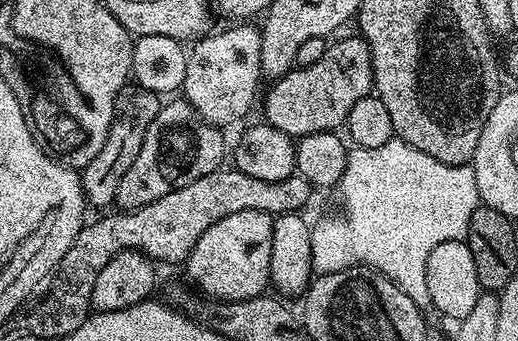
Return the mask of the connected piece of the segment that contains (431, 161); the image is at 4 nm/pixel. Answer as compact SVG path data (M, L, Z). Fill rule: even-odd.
M396 137L377 149L352 146L347 153L347 168L339 182L337 194L343 198L343 212L314 220L311 228L312 268L319 275L328 275L356 265L366 265L397 284L419 311L430 312L431 298L425 277L429 253L433 253L441 241L463 239L473 213L481 206L472 167L450 167L437 161L437 157L429 157L429 153L421 153L421 149L413 149L413 145Z

